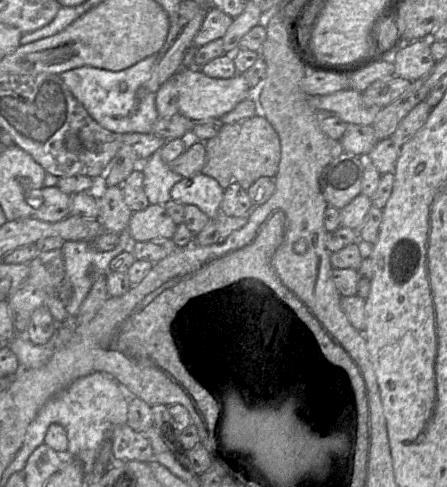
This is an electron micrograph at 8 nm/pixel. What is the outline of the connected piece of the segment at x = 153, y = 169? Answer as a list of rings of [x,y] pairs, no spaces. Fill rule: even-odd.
[[[159,151],[154,152],[139,166],[144,174],[144,191],[150,204],[165,204],[171,200],[171,188],[183,177],[173,172],[161,158]]]

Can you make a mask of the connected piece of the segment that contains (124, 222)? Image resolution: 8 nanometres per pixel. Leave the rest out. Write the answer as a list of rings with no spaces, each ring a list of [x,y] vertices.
[[[121,186],[106,187],[99,198],[100,213],[97,220],[105,231],[120,233],[129,224],[133,211],[124,201]]]

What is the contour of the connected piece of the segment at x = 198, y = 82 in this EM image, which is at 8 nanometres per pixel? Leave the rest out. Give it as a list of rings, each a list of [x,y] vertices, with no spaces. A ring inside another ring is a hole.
[[[182,67],[173,77],[178,88],[179,112],[192,121],[220,118],[246,99],[250,88],[241,73],[232,78],[221,79],[209,77],[199,68]]]

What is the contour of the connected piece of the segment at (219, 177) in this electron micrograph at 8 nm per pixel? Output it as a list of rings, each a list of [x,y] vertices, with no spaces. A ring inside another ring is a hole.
[[[262,113],[234,124],[224,124],[215,137],[204,143],[206,163],[201,173],[216,179],[223,189],[231,184],[238,184],[248,190],[257,179],[274,178],[277,174],[281,158],[280,139]]]

